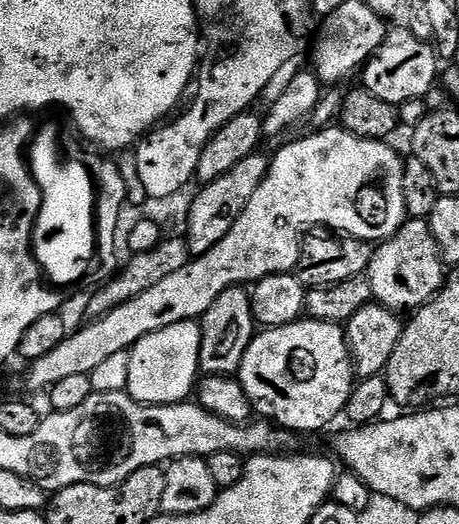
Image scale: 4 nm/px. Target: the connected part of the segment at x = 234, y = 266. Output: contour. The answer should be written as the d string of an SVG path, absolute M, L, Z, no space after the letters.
M322 128L314 133L318 134L310 134L307 138L298 138L295 142L288 143L278 155L273 155L270 158L270 167L260 184L260 188L256 188L256 193L252 196L252 200L248 200L244 212L240 212L236 224L232 224L228 236L224 236L224 240L220 240L220 244L216 244L208 252L191 257L189 264L184 268L180 268L180 272L175 272L174 275L166 277L161 284L156 284L153 288L148 288L148 292L142 292L140 296L136 296L136 300L130 300L128 304L122 304L120 308L116 308L112 312L105 314L103 318L89 321L89 325L84 327L83 330L78 330L75 334L73 331L73 333L66 337L60 344L60 348L52 348L52 352L48 352L48 356L40 356L40 360L29 363L28 369L30 371L26 374L27 388L46 392L49 391L50 387L60 384L60 380L64 380L68 376L90 375L92 368L97 368L100 364L104 364L104 360L108 360L112 356L127 353L140 340L144 340L144 336L148 336L152 332L160 332L160 328L168 328L168 324L180 324L181 322L193 322L201 319L202 315L208 312L208 308L212 308L212 304L216 301L216 296L220 296L220 292L224 292L233 286L253 284L259 282L261 278L267 278L268 276L297 271L300 252L302 251L302 239L307 232L313 231L315 228L325 228L331 232L337 232L351 238L362 238L371 244L381 244L386 239L391 238L408 221L406 205L404 204L404 168L406 167L406 163L403 155L398 155L390 147L391 143L389 141L377 142L376 140L368 140L355 134L349 134L348 131L341 128Z

